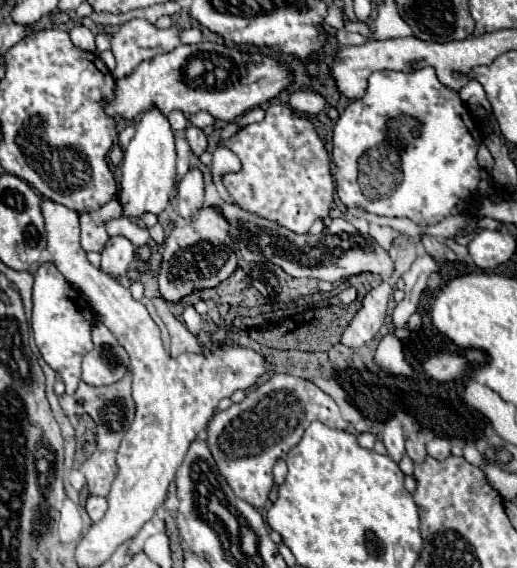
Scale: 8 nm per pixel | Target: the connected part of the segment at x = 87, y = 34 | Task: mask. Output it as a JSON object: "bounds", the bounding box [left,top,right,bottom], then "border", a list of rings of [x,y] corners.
{"bounds":[70,25,96,51],"border":[[[76,25],[72,31],[70,31],[70,37],[72,37],[72,43],[80,49],[86,49],[86,51],[96,51],[94,49],[94,35],[90,29],[86,29],[84,25]]]}

